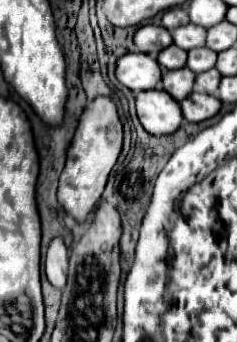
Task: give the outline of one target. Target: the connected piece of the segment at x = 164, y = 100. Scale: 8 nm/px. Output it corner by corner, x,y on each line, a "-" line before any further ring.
163,89
139,91
135,95
135,109
143,129
153,135
169,135
183,123
179,103

